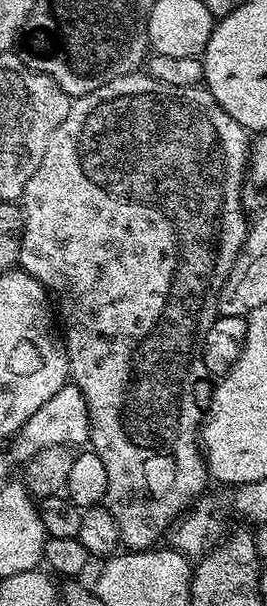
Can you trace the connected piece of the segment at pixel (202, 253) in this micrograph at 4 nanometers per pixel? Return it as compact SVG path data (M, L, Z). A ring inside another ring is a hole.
M136 72L117 76L117 80L109 80L109 84L101 84L101 88L78 95L72 101L69 116L65 116L57 132L53 132L49 148L45 148L45 156L41 156L41 164L37 164L37 172L33 172L29 184L25 184L21 199L23 239L18 265L63 301L57 306L57 314L63 317L61 334L67 348L69 378L85 396L87 418L91 422L89 446L101 456L101 464L105 464L109 476L105 505L113 520L117 520L119 541L128 551L152 549L158 543L155 541L162 534L164 537L176 519L186 514L192 503L208 489L201 427L213 382L203 363L201 343L209 324L216 320L215 305L221 284L225 284L247 239L249 218L243 215L243 177L249 174L251 148L248 130L237 124L202 85L177 88L174 84L161 84L152 74Z

